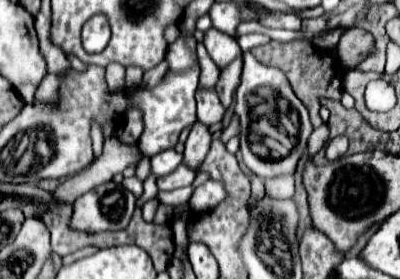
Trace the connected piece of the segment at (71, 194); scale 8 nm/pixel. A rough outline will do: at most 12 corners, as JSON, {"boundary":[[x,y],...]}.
{"boundary":[[105,125],[103,155],[55,189],[61,201],[113,179],[139,163],[137,145],[121,143]]}

